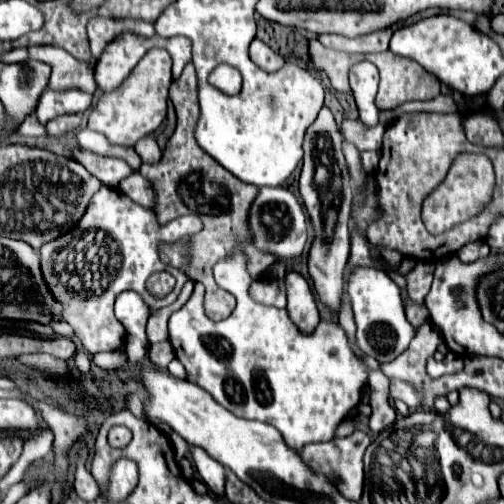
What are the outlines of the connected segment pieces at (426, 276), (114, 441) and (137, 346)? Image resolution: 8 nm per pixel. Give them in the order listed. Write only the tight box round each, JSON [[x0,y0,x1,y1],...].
[[405,261,433,303],[108,428,131,447],[114,290,149,365]]

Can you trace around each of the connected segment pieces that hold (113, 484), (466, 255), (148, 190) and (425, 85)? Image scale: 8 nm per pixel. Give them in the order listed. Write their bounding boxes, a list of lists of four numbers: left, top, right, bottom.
[[107,459,139,503],[456,241,491,263],[121,171,157,211],[365,51,441,103]]

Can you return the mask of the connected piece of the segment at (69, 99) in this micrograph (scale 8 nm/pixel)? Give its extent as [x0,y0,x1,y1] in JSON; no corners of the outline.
[37,89,93,125]

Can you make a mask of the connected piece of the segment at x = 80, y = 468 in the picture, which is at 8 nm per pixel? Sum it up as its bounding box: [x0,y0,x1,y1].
[73,461,99,501]

